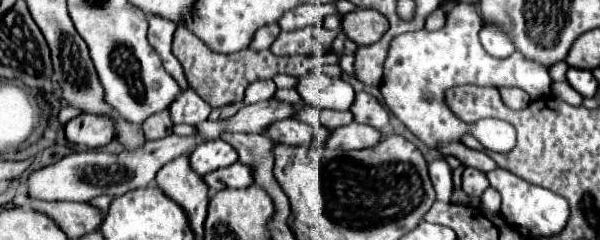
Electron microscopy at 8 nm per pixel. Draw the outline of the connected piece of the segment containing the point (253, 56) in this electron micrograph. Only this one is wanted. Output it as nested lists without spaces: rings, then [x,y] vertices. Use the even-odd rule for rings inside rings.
[[[183,25],[177,27],[173,35],[173,55],[179,59],[179,63],[185,69],[185,77],[189,81],[189,87],[203,97],[211,107],[221,107],[229,103],[241,103],[245,97],[245,89],[259,79],[273,79],[277,73],[301,77],[307,75],[311,69],[319,65],[317,57],[305,57],[305,55],[293,55],[293,57],[277,57],[269,49],[255,51],[255,49],[243,49],[237,53],[215,53],[211,51],[197,35],[193,35]]]

